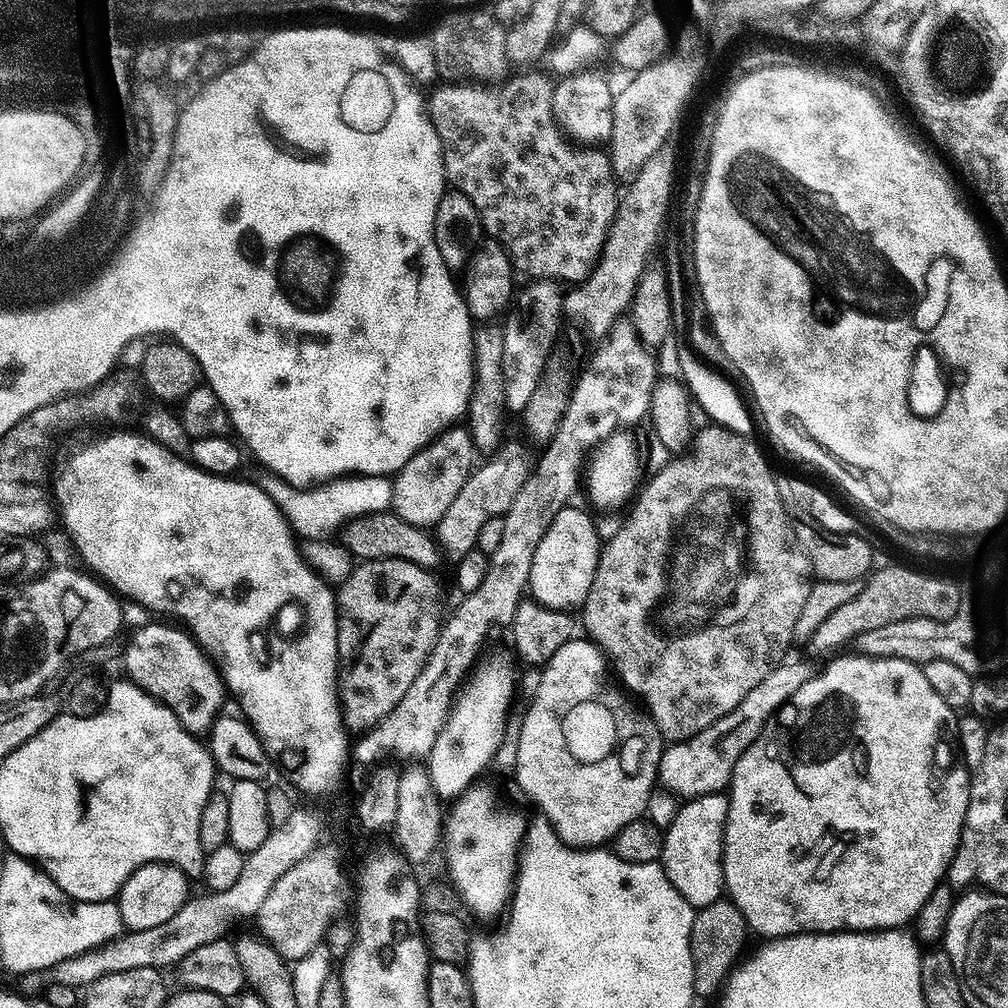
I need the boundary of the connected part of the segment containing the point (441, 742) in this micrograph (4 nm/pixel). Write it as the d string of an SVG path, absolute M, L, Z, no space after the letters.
M484 656L468 673L455 694L437 741L426 757L426 767L437 796L458 797L483 777L480 775L484 767L495 758L504 740L504 723L508 720L515 684L512 664L504 656Z

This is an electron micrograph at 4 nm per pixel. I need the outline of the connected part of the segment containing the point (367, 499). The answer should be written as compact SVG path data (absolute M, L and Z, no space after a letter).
M264 474L258 483L266 494L282 510L288 519L293 533L304 540L323 540L331 537L345 524L358 516L373 512L386 512L392 507L392 480L387 476L342 476L331 482L325 482L307 488L296 488L275 474Z

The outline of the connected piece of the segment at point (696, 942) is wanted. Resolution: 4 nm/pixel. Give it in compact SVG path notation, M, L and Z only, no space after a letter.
M727 898L710 902L710 906L697 911L688 939L694 966L694 990L697 997L712 995L715 997L723 989L730 973L741 959L740 951L743 950L748 936L750 937L748 923L742 918L738 906L734 906Z

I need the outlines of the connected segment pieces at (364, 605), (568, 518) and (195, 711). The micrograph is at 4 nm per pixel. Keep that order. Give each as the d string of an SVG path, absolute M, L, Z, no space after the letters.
M365 560L357 563L352 573L336 592L338 609L338 695L344 719L367 730L380 723L396 706L410 684L418 677L431 654L441 621L420 620L420 615L436 600L433 573L427 568L405 560Z
M569 506L554 514L554 522L546 526L542 542L534 550L534 562L530 566L527 591L536 603L558 612L575 613L583 609L586 594L590 594L590 582L598 570L598 558L602 536L596 533L596 524L580 508Z
M168 624L142 625L133 634L128 648L126 644L123 649L122 663L128 671L125 672L127 679L153 696L158 703L165 704L187 732L204 734L225 711L224 680L212 657L196 643L191 634L180 628L171 628Z

